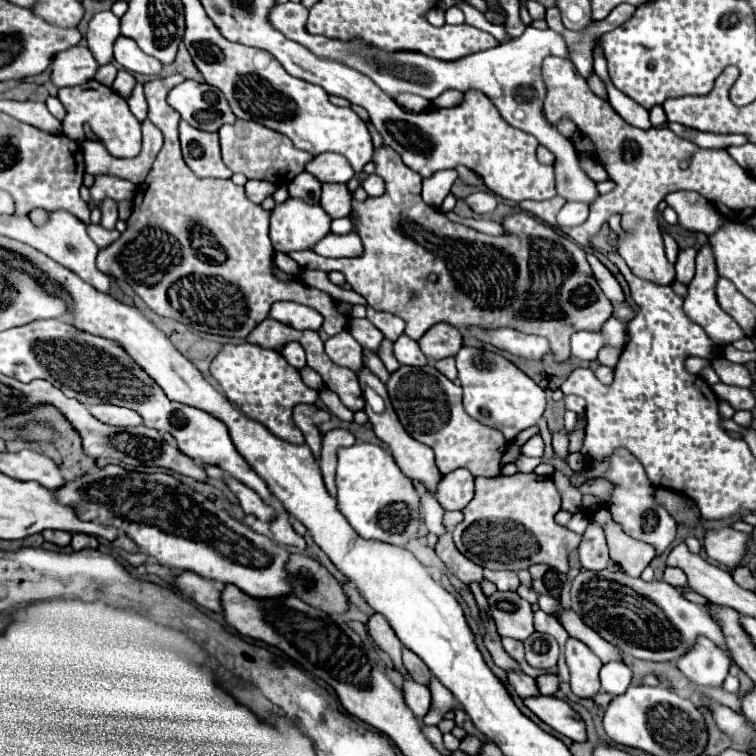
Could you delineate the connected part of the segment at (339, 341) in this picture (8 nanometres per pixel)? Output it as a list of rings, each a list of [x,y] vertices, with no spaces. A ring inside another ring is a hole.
[[[342,331],[342,333],[334,335],[334,337],[330,337],[324,345],[326,345],[328,357],[330,357],[336,365],[348,367],[348,369],[352,369],[354,373],[358,373],[358,371],[364,367],[362,347],[360,347],[360,343],[358,343],[348,331]]]

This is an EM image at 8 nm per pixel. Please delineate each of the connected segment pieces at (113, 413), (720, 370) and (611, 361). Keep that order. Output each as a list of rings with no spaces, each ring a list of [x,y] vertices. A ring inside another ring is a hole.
[[[96,405],[92,407],[92,415],[106,423],[106,425],[116,425],[116,427],[130,427],[130,425],[140,425],[142,417],[136,411],[124,409],[124,407],[114,407],[114,405]]]
[[[716,357],[716,359],[712,359],[712,367],[718,373],[722,383],[736,385],[736,387],[752,387],[752,375],[746,365],[730,363],[724,357]]]
[[[605,346],[599,353],[597,360],[610,368],[614,368],[619,360],[621,351],[612,347]]]

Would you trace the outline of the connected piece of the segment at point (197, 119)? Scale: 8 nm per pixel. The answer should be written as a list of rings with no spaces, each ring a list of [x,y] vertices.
[[[186,79],[170,91],[168,103],[182,119],[202,131],[218,131],[222,125],[236,121],[236,115],[230,111],[222,91],[206,83]]]

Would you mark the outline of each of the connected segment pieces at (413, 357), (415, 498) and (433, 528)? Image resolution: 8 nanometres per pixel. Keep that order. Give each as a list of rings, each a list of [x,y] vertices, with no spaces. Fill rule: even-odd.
[[[400,335],[394,343],[394,355],[400,361],[400,365],[426,365],[428,359],[426,355],[420,351],[418,343],[414,339],[410,339],[408,335]]]
[[[354,443],[338,451],[338,509],[360,537],[376,539],[392,545],[406,545],[420,529],[420,495],[396,465],[390,451],[370,445]]]
[[[422,491],[422,517],[426,521],[428,531],[438,537],[442,537],[448,531],[446,527],[442,527],[442,515],[444,515],[444,509],[436,501],[436,497],[430,495],[428,491]]]

